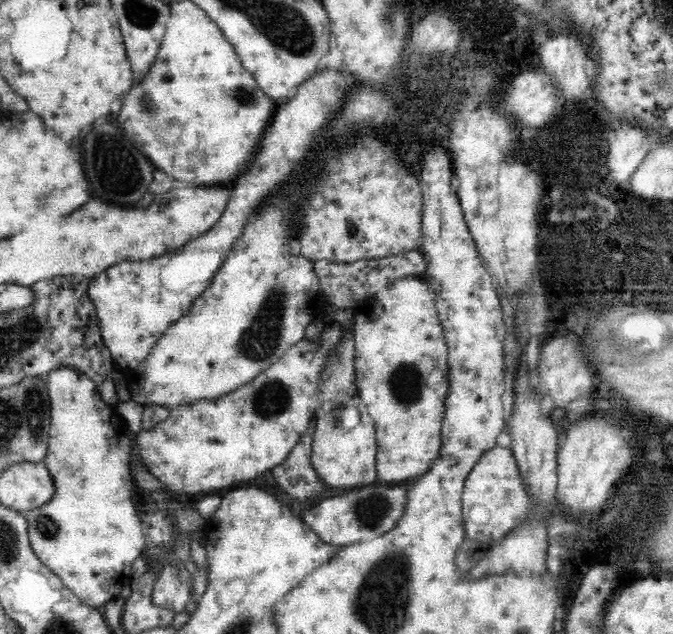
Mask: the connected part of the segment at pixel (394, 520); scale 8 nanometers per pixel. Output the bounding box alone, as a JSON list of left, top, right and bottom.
[304,486,408,547]

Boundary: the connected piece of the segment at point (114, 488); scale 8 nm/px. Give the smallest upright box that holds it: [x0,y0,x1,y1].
[26,366,146,608]

